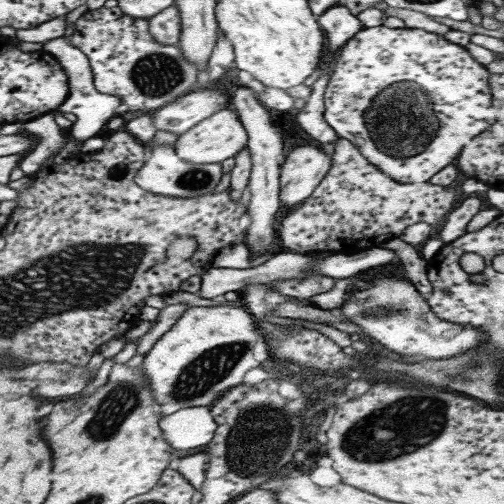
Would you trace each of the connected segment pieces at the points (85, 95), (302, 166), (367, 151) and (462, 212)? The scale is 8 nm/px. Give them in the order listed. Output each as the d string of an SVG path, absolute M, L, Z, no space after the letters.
M63 36L53 38L53 40L47 40L45 44L42 44L42 49L55 57L55 60L63 66L63 72L65 72L65 76L67 76L69 94L65 101L63 101L63 104L57 107L56 110L59 113L71 112L73 116L77 117L68 130L70 140L77 142L75 144L75 150L79 151L79 146L81 146L82 142L85 142L87 138L102 134L103 126L113 117L115 108L121 104L121 99L115 95L97 92L94 89L90 69L83 66L85 54L78 48L71 46L71 44L67 44L67 40L63 38Z
M307 144L291 150L279 165L279 193L277 196L279 196L281 212L301 204L315 190L319 181L325 177L329 167L331 167L331 156L327 156L321 147L317 148L317 146Z
M382 24L375 27L363 26L359 32L356 32L344 43L322 96L324 104L323 118L325 123L335 131L338 138L349 140L361 152L361 156L369 161L369 164L377 166L377 170L381 170L391 180L395 180L404 186L428 182L441 168L445 168L445 165L454 162L458 152L461 151L461 147L467 143L477 144L479 138L476 138L476 136L495 122L497 108L493 108L493 104L491 104L491 94L489 94L490 74L487 72L487 68L479 62L475 62L469 52L461 45L453 44L445 40L443 36L425 32L425 30L405 27L388 28Z
M474 195L464 199L459 206L447 213L445 223L439 230L439 238L442 245L451 242L466 233L471 217L479 211L481 202Z

